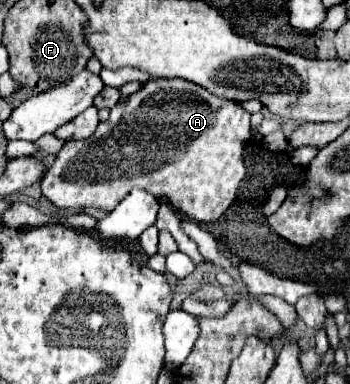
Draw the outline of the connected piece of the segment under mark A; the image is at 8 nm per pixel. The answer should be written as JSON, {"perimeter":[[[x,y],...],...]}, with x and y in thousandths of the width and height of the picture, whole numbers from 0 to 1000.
{"perimeter":[[[449,206],[409,221],[403,237],[351,253],[317,284],[306,315],[289,315],[271,346],[231,367],[191,367],[163,398],[151,435],[117,466],[123,508],[169,544],[289,544],[311,555],[380,492],[420,492],[454,518],[471,518],[494,544],[597,581],[649,549],[671,523],[683,477],[700,461],[694,378],[717,357],[711,305],[689,273],[643,253],[609,247],[591,232],[529,206]]]}

